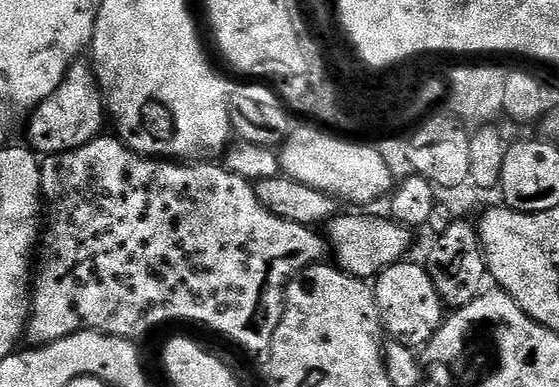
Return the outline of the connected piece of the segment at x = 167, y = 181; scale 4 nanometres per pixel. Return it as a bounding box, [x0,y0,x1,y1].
[26,134,325,357]

